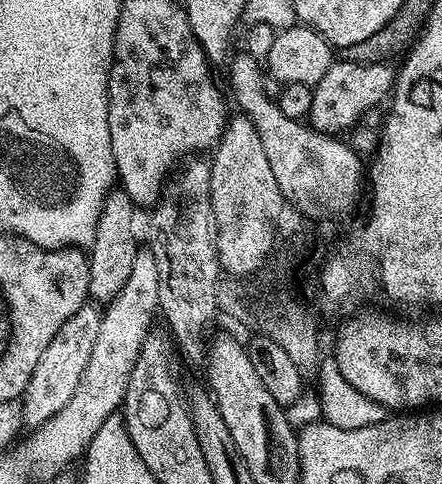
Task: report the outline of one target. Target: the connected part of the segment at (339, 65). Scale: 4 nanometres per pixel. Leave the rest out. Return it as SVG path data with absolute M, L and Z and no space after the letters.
M347 59L334 61L313 89L311 110L307 120L317 132L341 134L351 127L365 112L381 103L392 93L396 81L396 67L392 63L357 64Z

